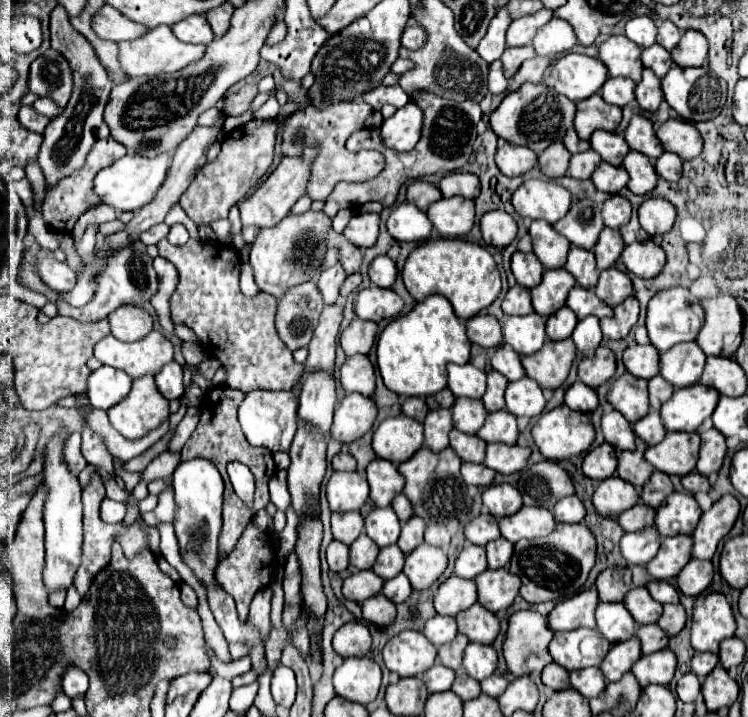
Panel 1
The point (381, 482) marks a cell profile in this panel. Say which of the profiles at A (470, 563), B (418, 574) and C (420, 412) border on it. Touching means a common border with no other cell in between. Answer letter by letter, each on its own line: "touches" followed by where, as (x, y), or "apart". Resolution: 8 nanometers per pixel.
A: apart
B: apart
C: apart

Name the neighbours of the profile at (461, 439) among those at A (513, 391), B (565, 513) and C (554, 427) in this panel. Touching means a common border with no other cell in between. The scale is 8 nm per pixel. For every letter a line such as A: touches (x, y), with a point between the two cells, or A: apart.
A: apart
B: apart
C: apart

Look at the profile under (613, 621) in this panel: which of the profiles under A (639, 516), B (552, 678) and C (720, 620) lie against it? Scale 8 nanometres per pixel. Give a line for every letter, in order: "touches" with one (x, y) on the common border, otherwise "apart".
A: apart
B: apart
C: apart

